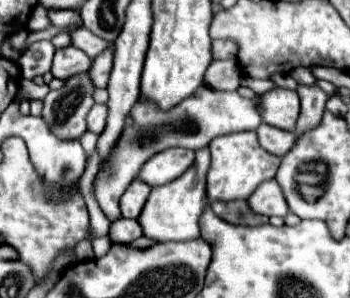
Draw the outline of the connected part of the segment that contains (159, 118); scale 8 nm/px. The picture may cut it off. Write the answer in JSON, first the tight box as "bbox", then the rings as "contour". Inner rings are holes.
{"bbox":[95,85,261,221],"contour":[[[207,85],[199,87],[195,95],[185,99],[181,105],[173,107],[173,111],[159,111],[151,103],[137,101],[137,105],[131,109],[131,117],[135,121],[133,129],[123,131],[123,139],[119,139],[119,147],[111,153],[111,159],[101,167],[95,179],[95,197],[99,199],[103,213],[111,221],[121,217],[119,197],[129,187],[129,183],[139,175],[143,163],[151,159],[155,153],[169,147],[185,147],[185,149],[199,151],[207,147],[213,137],[231,131],[249,131],[261,125],[257,105],[251,99],[241,97],[237,91],[225,93],[225,91],[209,89]]]}

